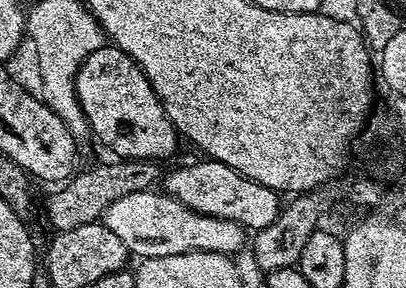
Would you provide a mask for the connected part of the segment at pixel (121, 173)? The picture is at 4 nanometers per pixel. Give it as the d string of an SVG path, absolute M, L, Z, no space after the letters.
M123 159L113 162L90 167L87 171L79 170L55 190L59 191L46 203L46 219L54 226L55 232L97 223L101 220L104 209L112 205L112 201L128 197L128 193L151 190L159 182L160 170L158 171L157 162L148 159Z

